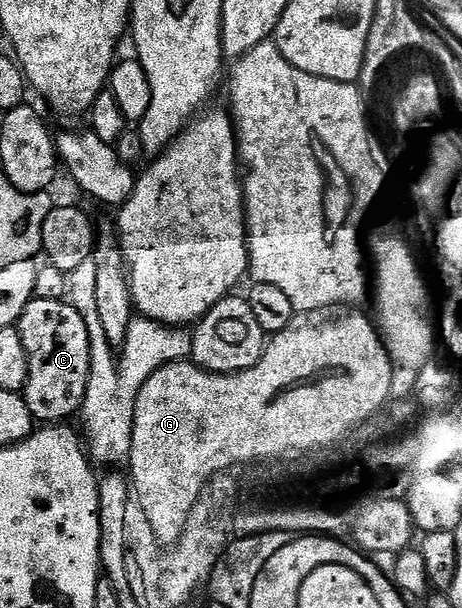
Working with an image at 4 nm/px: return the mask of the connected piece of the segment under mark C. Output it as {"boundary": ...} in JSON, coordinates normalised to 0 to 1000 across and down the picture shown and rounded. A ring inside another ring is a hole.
{"boundary":[[[76,488],[41,520],[39,543],[63,590],[63,623],[50,655],[84,696],[136,696],[173,678],[197,615],[188,528],[158,500]]]}

